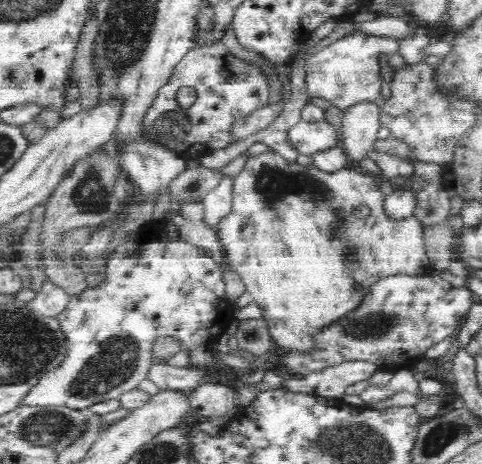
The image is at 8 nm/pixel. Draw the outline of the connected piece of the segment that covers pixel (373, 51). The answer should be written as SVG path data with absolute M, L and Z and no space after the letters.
M354 32L318 50L306 64L306 87L310 96L328 99L342 110L364 99L377 100L382 88L382 58L398 52L399 44L388 38Z

